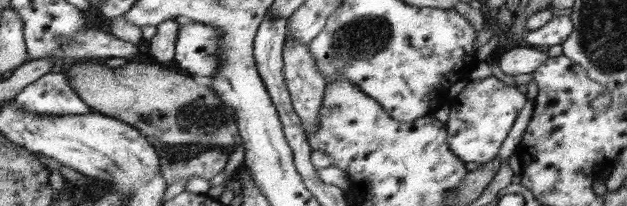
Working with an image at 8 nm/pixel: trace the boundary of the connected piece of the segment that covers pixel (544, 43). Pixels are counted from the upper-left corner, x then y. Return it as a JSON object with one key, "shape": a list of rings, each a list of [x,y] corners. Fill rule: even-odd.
{"shape":[[[568,16],[555,17],[539,29],[534,32],[526,32],[523,41],[526,42],[527,47],[545,50],[554,45],[560,45],[568,39],[574,30],[573,20]]]}

